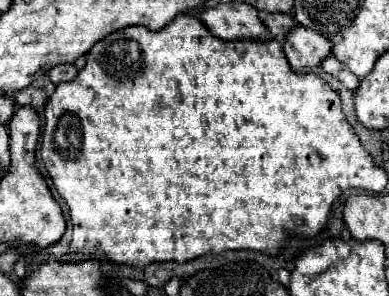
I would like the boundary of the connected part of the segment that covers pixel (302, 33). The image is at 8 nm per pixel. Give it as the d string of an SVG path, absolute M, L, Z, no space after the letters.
M295 26L295 32L291 32L291 36L283 42L283 52L295 72L305 72L331 56L331 40L319 36L311 28Z

